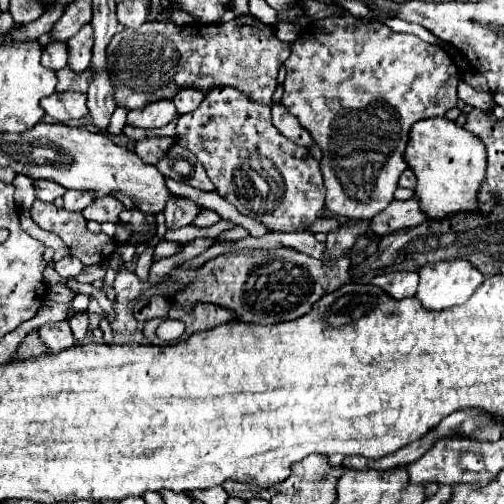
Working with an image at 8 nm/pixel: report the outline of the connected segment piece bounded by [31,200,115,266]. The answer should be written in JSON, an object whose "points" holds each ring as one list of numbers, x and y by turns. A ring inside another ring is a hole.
{"points":[[35,200,31,206,31,218,43,230,57,234,69,246,71,256,79,258,85,266,105,262,115,250,115,240,103,232,91,234,79,212,69,212,55,204]]}

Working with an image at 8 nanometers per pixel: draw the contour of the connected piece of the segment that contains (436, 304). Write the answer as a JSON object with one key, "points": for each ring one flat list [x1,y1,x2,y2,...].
{"points":[[465,260,437,262,419,270,415,298,425,310,445,310,467,302,483,280,485,276]]}

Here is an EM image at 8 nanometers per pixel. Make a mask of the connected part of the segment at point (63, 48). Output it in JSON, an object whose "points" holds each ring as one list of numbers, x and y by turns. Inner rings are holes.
{"points":[[51,42,45,50,43,50,43,56,41,56,41,62,43,66,47,66,49,70,61,70,67,66,67,44,63,42]]}

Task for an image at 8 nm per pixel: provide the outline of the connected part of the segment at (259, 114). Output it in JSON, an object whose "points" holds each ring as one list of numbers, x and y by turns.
{"points":[[227,86,223,90,211,90,197,110,183,114,175,126,175,140,187,148,205,166,207,176,217,188,217,194,229,200,243,216,249,216,275,232,301,232,313,220,317,220,325,208,325,186,319,162,305,146,297,146,271,122,271,106,251,102,247,94]]}

